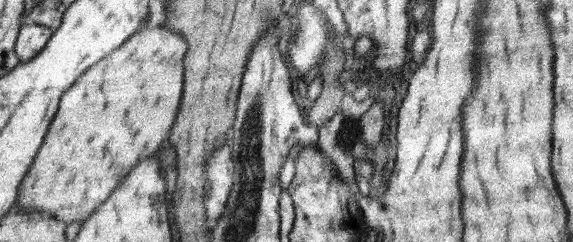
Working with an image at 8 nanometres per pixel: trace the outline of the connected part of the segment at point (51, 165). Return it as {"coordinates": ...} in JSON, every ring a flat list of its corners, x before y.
{"coordinates":[[164,23,147,25,79,76,75,84,62,93,44,142,37,150,32,165,28,167,26,177,21,180,16,200,18,206,32,206,36,210,50,212,58,222,66,226,74,220,80,225,86,222,91,215,88,212,94,212,96,206,104,204,104,200,108,200,114,188,120,186,122,179,126,178,126,174,138,161,154,154,168,138,182,100,182,60,186,50,188,44,182,34,164,28]]}

